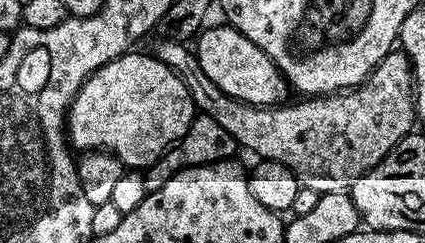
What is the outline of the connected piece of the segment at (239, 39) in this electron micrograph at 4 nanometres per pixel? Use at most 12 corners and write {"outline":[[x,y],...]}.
{"outline":[[229,26],[196,40],[198,64],[224,94],[278,106],[286,77]]}

